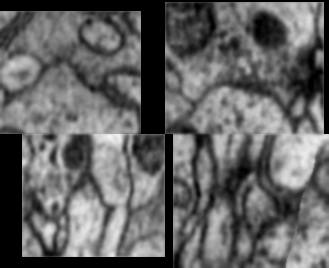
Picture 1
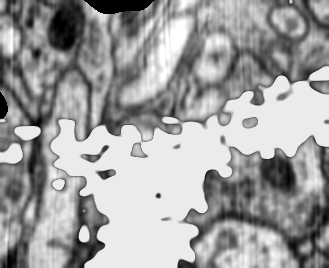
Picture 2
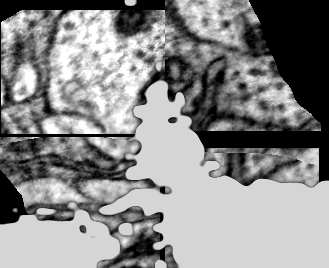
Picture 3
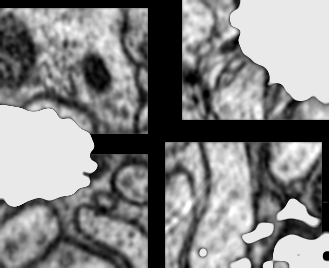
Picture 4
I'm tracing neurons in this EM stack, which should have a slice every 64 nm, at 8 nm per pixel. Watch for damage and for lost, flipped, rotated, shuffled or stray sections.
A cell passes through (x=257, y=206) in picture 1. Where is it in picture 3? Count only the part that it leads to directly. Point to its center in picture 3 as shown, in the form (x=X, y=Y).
(x=257, y=160)

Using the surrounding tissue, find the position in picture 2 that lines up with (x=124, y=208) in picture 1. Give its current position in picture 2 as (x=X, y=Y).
(x=105, y=87)

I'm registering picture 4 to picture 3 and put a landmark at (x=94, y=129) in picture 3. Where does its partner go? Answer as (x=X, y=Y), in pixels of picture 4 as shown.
(x=20, y=258)

